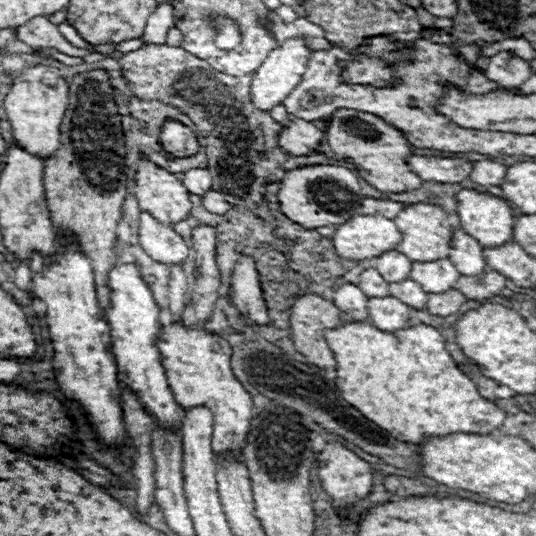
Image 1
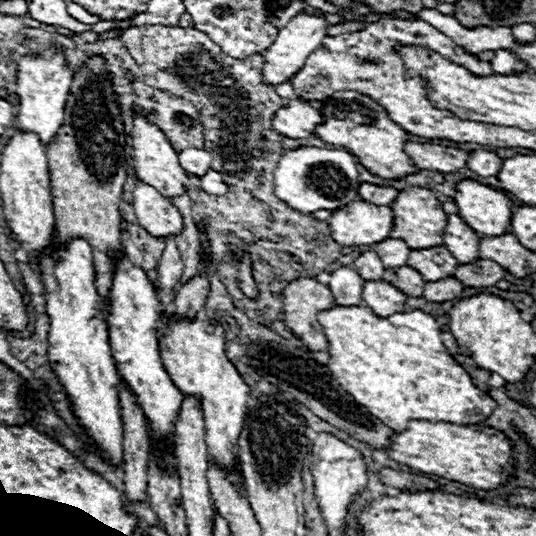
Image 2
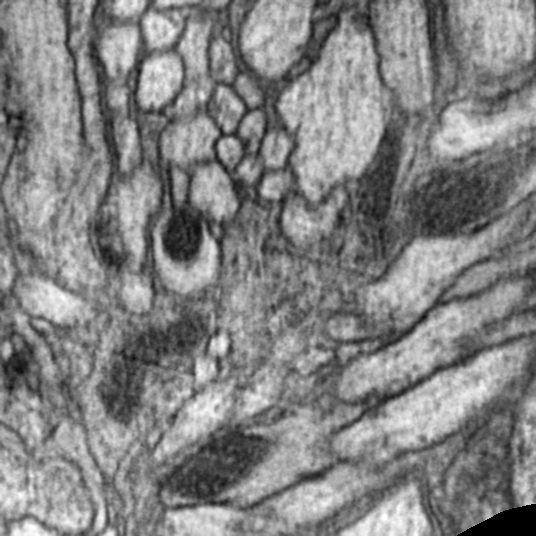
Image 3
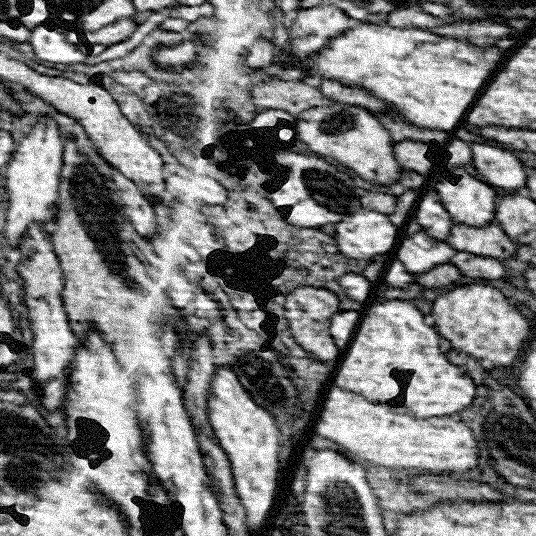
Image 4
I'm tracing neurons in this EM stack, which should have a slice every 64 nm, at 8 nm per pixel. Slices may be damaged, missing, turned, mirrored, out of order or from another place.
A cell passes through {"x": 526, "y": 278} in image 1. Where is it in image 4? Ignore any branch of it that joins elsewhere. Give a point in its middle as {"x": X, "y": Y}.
{"x": 490, "y": 242}

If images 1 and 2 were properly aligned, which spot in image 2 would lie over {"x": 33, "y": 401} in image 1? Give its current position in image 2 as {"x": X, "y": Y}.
{"x": 28, "y": 375}

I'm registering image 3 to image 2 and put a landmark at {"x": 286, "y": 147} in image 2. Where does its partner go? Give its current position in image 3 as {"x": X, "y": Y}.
{"x": 163, "y": 282}

